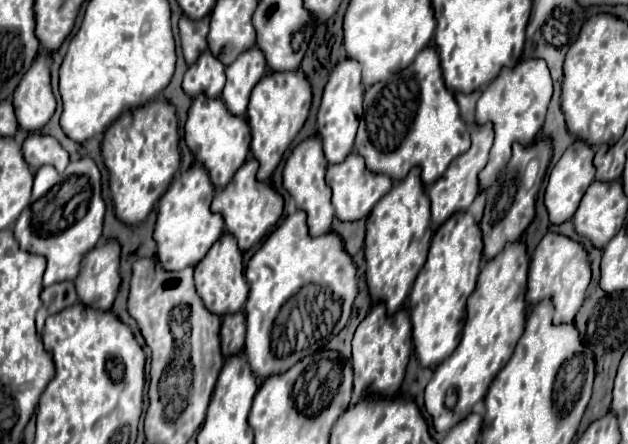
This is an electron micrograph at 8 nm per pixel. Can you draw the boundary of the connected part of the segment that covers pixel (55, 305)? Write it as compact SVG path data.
M54 283L52 287L46 287L42 291L42 307L38 309L36 313L36 327L38 327L38 333L42 331L44 327L44 321L48 315L54 315L58 311L62 311L64 307L70 307L78 301L78 295L76 295L76 289L74 289L74 283Z

